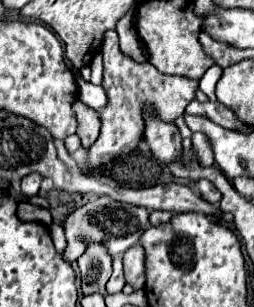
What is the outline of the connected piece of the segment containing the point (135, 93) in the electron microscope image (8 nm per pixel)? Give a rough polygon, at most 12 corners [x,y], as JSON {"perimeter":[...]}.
{"perimeter":[[105,32],[101,134],[91,166],[137,148],[141,108],[173,122],[199,80],[165,76],[119,50]]}

